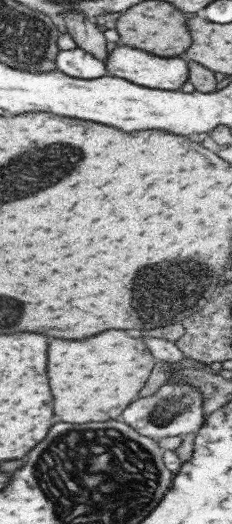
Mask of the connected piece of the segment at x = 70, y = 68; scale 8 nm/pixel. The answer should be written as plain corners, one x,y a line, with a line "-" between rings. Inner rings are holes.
78,47
65,51
59,50
54,64
61,73
81,80
91,80
107,75
103,62

